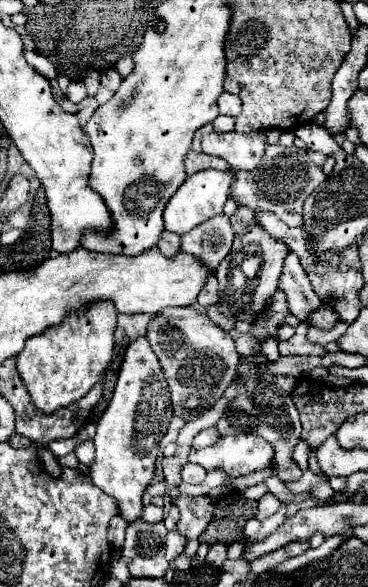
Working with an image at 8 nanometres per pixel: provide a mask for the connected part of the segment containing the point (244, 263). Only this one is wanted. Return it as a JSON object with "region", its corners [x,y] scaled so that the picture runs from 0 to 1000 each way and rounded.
{"region":[[[707,383],[674,387],[668,400],[636,407],[630,428],[587,458],[587,472],[598,482],[592,523],[614,523],[614,537],[636,547],[674,547],[674,550],[696,547],[696,540],[717,533],[717,520],[728,520],[728,506],[750,499],[755,472],[777,431],[783,431],[783,417],[734,404]]]}

